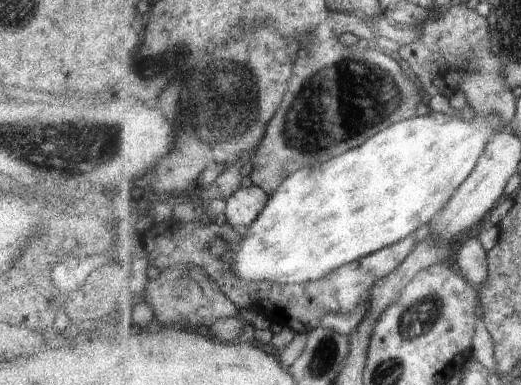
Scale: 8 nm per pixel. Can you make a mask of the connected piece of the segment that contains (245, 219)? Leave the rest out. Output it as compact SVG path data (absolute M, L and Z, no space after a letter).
M254 183L251 187L241 188L227 203L224 220L242 231L252 226L269 204L271 195L264 185Z

